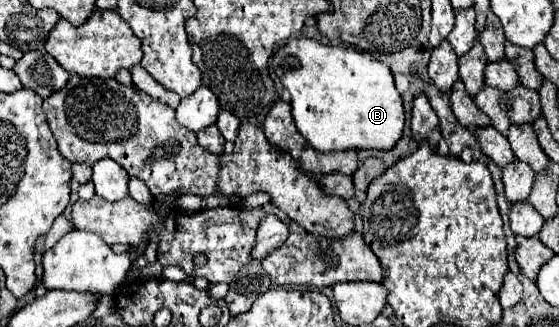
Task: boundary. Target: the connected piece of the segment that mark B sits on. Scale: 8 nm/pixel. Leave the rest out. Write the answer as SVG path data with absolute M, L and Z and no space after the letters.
M295 38L277 50L273 70L291 92L299 132L315 150L391 150L403 136L405 110L391 68L369 54L345 46L323 46L311 38Z

